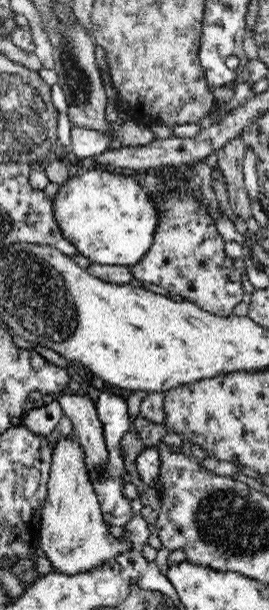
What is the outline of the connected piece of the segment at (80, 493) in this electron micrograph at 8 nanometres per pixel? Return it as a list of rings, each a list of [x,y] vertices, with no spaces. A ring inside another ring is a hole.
[[[73,436],[57,441],[52,445],[51,458],[39,547],[52,564],[53,573],[72,576],[92,572],[108,559],[128,552],[128,543],[120,543],[104,522],[100,503],[87,472],[87,459],[78,438]]]

